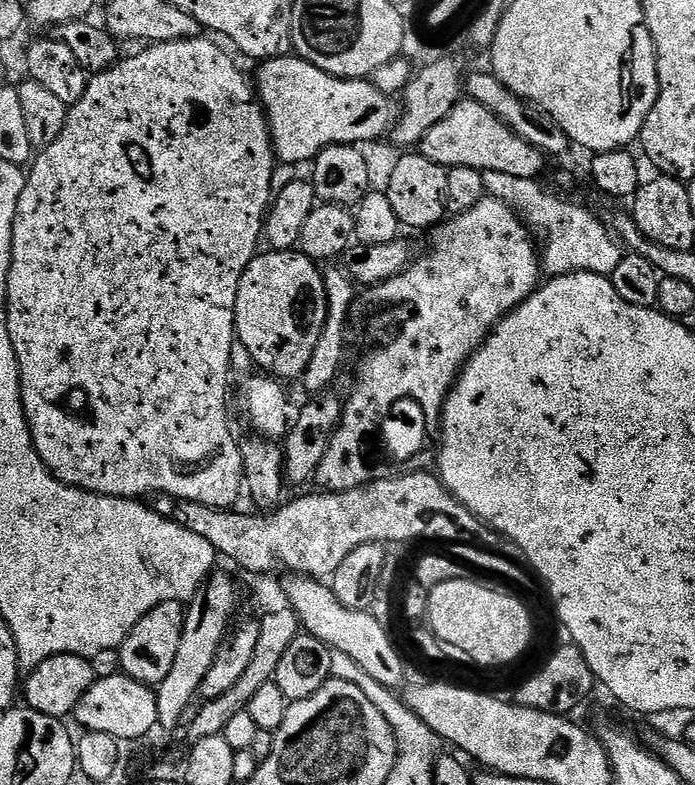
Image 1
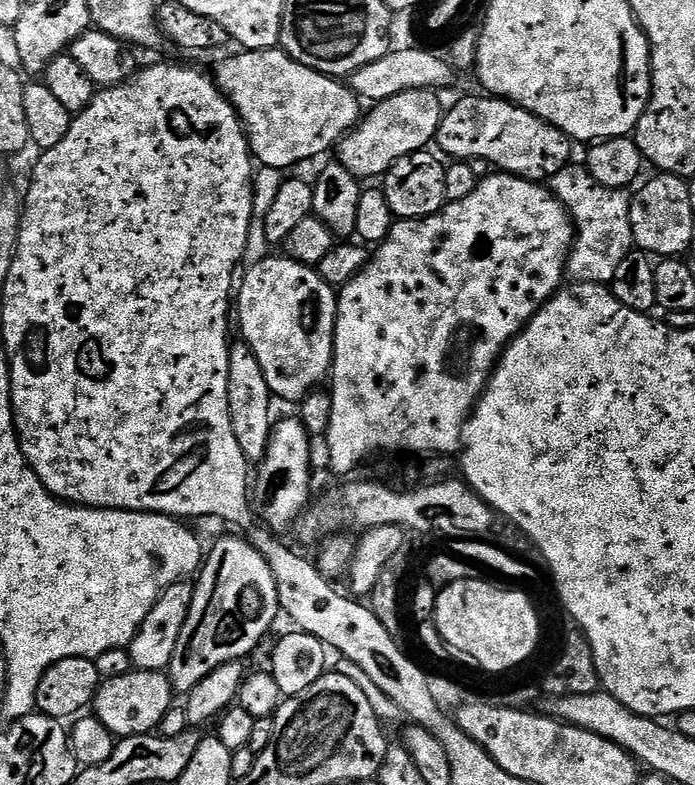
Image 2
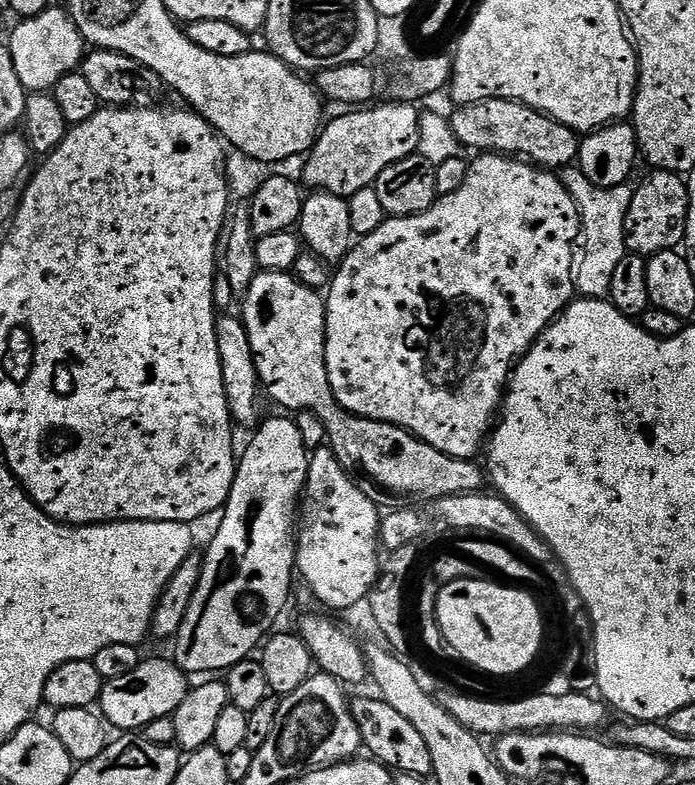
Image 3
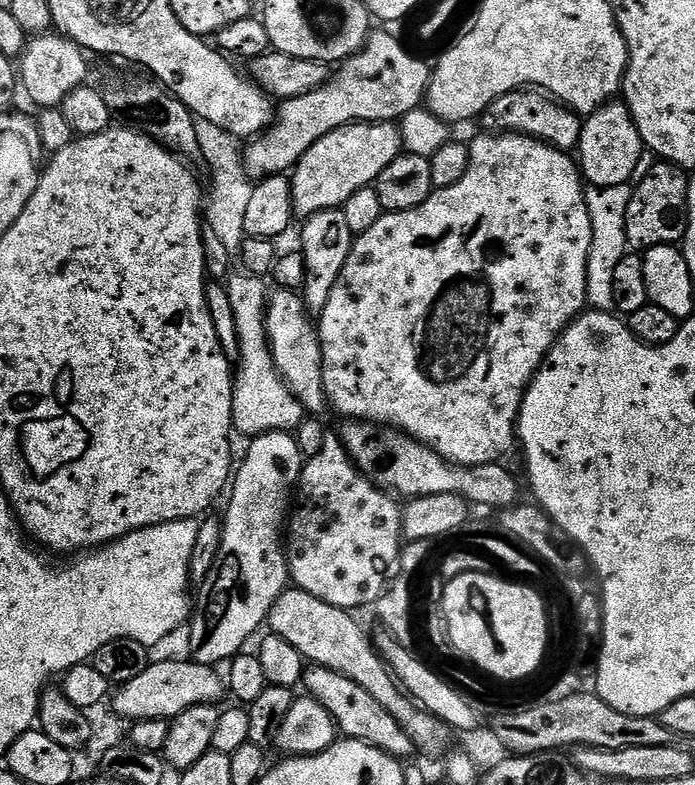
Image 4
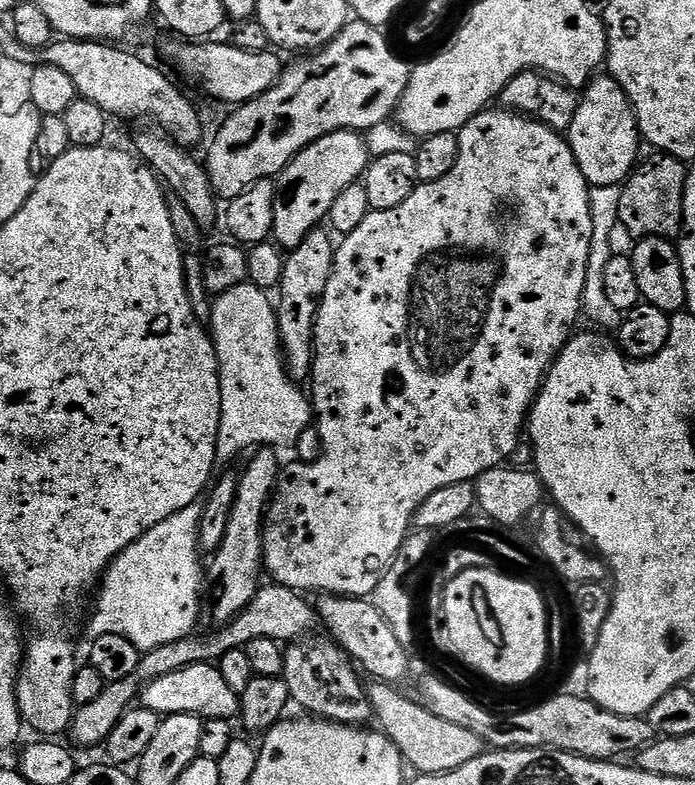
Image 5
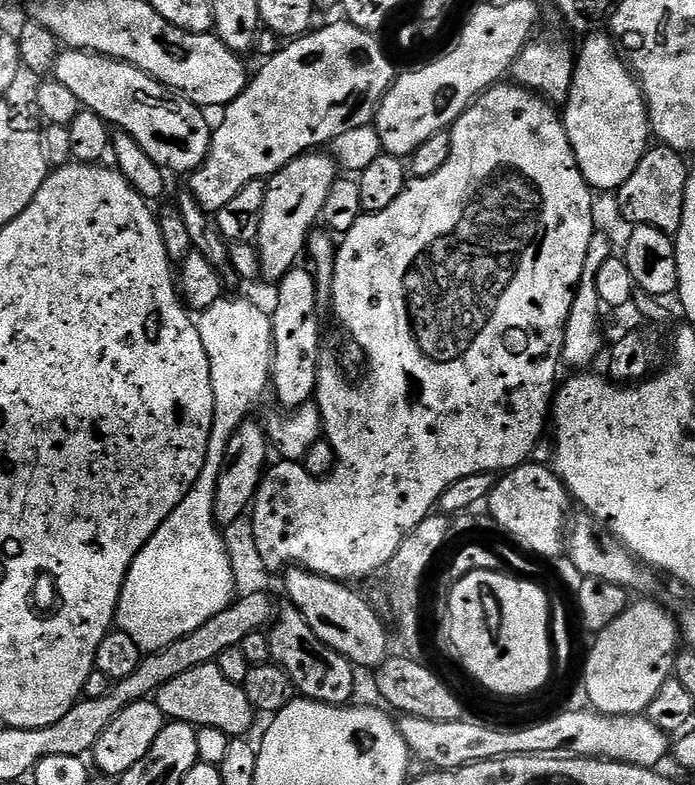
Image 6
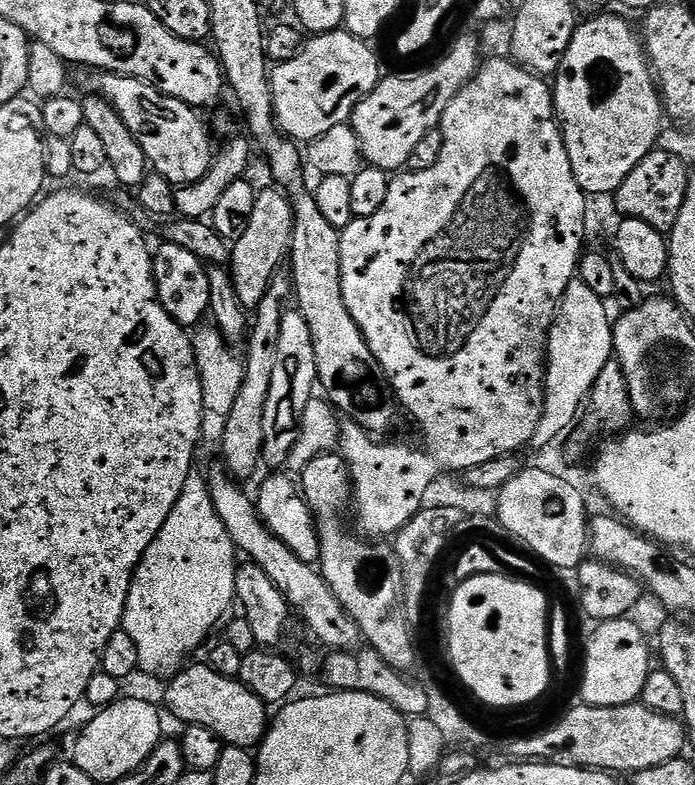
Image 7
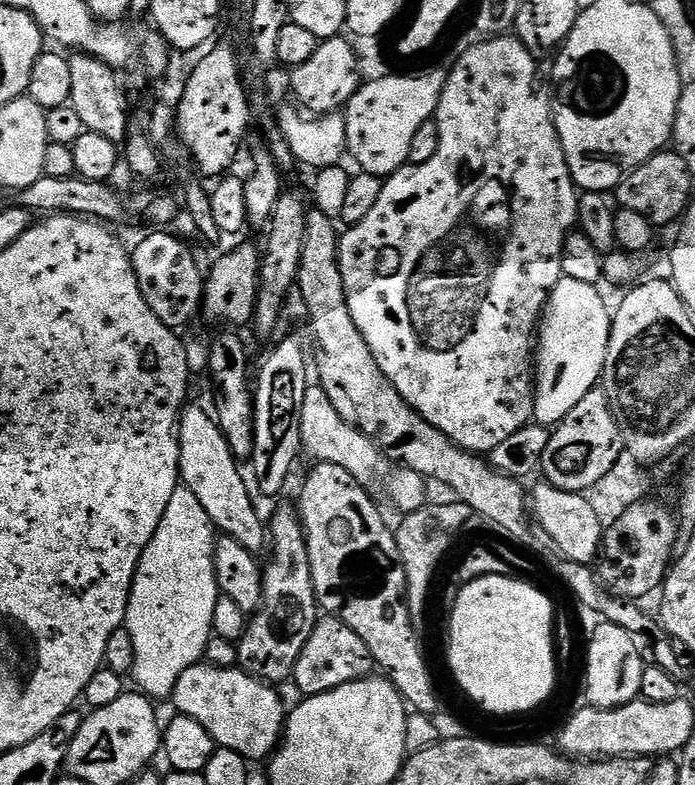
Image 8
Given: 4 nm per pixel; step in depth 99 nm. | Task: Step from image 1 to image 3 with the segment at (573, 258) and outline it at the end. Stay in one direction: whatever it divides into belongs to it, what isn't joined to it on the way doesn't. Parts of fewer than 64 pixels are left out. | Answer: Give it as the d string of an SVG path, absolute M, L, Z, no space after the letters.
M569 166L559 173L560 181L574 198L580 211L580 227L582 229L582 245L584 257L579 257L578 267L574 272L576 291L584 298L604 298L610 290L610 278L618 262L626 254L624 247L624 227L626 214L630 210L633 189L628 184L619 184L603 188L594 186L586 174L582 174L579 166Z

